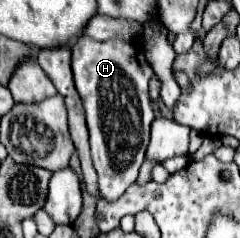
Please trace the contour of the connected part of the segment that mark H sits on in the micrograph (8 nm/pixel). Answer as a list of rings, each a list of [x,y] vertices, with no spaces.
[[[80,39],[72,49],[72,73],[86,111],[86,123],[90,131],[90,151],[92,151],[94,169],[98,173],[98,191],[106,201],[116,201],[138,179],[138,169],[144,161],[150,123],[154,119],[154,109],[152,109],[154,105],[148,97],[148,81],[154,75],[154,71],[148,65],[144,51],[138,43],[120,41],[120,39],[112,39],[106,43],[94,39]]]

